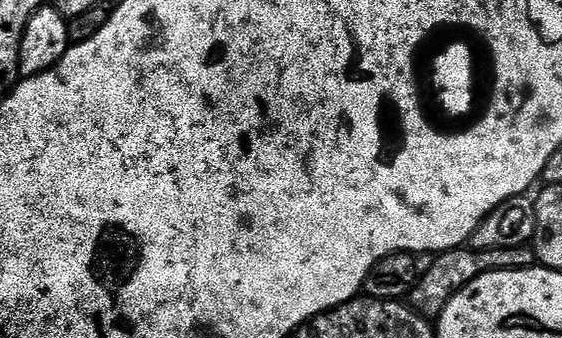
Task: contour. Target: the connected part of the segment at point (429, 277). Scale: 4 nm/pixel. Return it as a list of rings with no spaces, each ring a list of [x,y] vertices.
[[[470,246],[455,247],[434,256],[435,264],[427,272],[418,276],[415,288],[409,296],[410,306],[428,321],[438,320],[440,313],[449,305],[453,296],[465,285],[469,285],[478,275],[487,271],[516,271],[536,266],[535,252],[530,246],[513,249],[489,249],[473,251]]]

